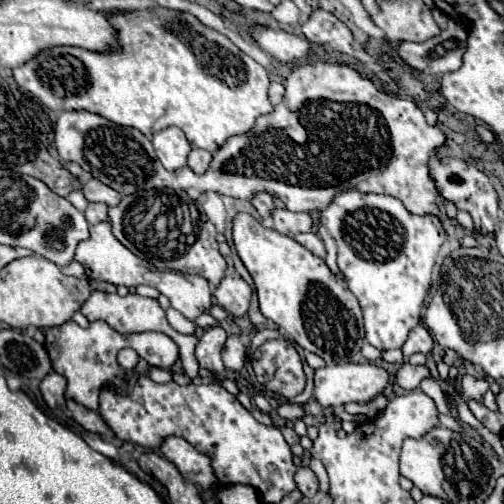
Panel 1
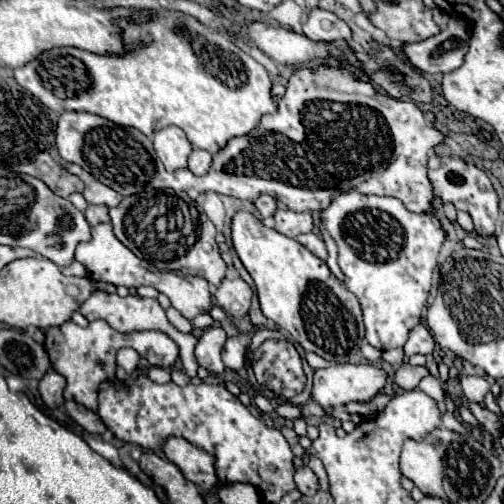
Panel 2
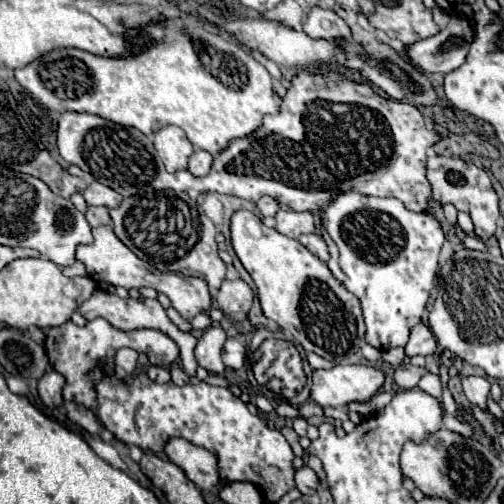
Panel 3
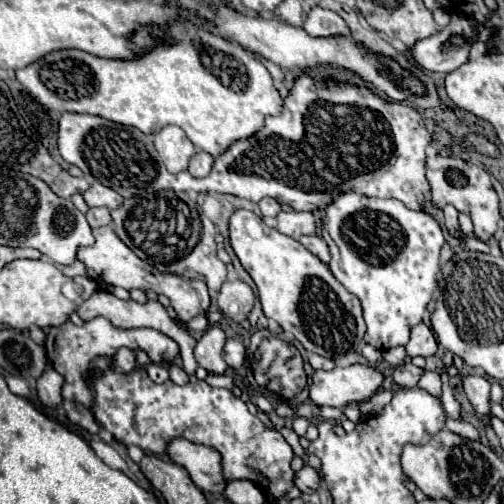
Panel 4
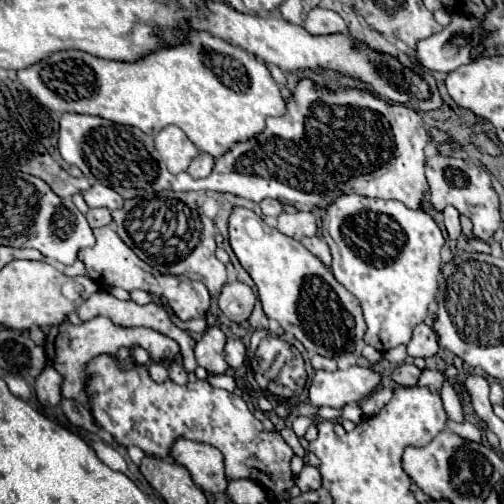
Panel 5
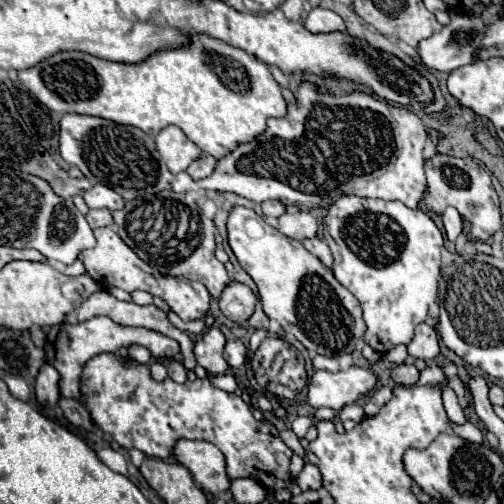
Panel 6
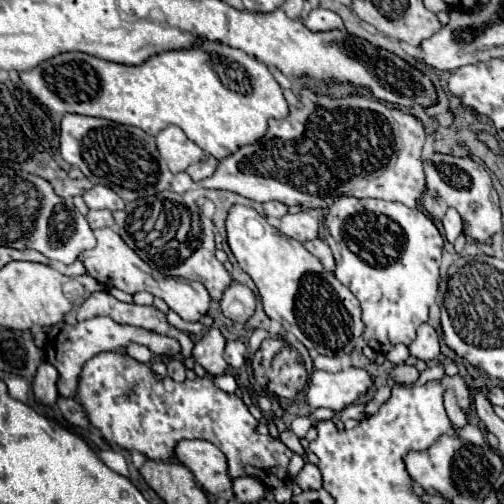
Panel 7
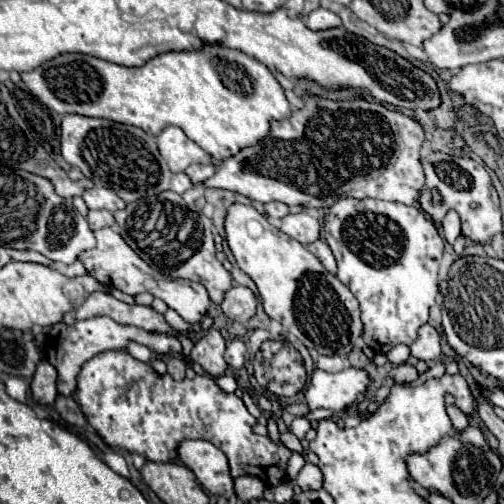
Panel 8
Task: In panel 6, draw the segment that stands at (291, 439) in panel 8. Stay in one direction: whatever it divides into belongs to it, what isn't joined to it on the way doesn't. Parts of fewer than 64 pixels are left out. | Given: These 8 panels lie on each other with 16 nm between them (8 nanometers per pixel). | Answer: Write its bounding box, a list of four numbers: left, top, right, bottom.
[280,428,306,456]

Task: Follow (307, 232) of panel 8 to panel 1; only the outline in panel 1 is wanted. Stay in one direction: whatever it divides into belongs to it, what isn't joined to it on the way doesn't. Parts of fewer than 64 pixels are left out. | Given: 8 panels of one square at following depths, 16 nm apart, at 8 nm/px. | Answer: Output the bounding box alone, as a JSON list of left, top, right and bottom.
[272,208,312,238]

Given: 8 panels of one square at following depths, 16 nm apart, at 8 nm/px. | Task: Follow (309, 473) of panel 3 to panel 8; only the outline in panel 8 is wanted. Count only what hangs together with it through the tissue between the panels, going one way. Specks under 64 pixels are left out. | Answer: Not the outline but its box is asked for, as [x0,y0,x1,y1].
[296,464,322,490]

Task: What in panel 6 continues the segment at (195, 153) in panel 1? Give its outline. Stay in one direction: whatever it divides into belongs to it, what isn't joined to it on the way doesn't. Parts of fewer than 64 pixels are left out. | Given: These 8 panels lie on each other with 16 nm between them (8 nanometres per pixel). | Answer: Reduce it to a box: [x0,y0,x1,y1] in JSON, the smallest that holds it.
[188,156,216,180]

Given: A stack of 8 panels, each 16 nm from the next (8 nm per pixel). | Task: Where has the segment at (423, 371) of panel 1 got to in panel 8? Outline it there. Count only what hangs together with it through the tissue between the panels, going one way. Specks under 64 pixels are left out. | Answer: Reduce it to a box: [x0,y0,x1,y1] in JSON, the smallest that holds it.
[390,364,418,384]

